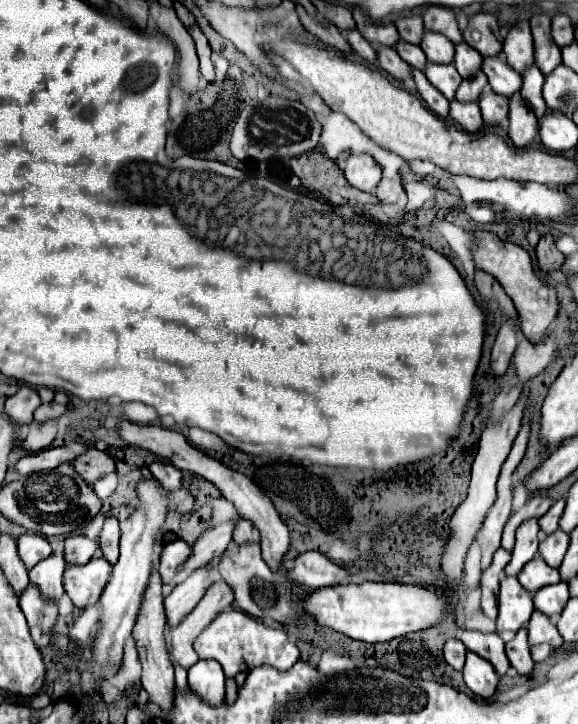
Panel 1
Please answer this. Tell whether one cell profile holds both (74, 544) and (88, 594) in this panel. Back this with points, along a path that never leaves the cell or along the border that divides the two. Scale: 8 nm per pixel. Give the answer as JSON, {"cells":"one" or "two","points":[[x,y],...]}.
{"cells":"two","points":[[67,564],[84,565],[87,564],[93,558]]}

